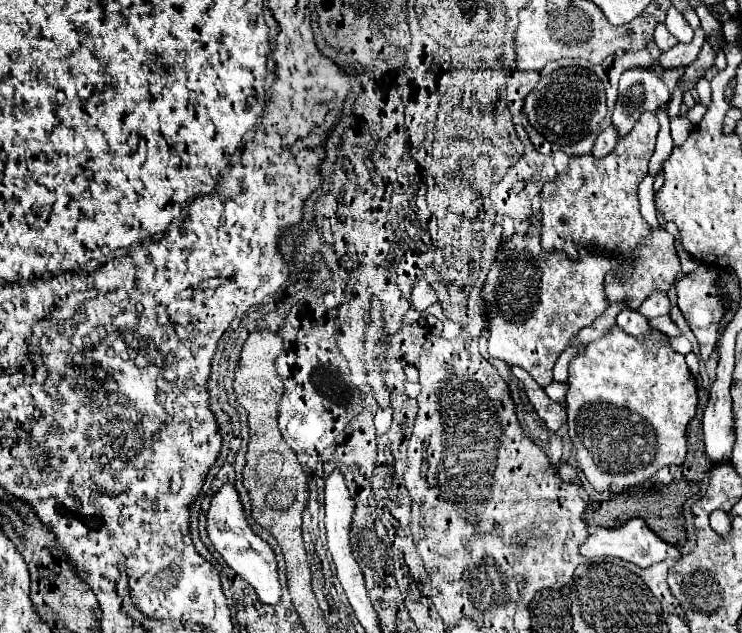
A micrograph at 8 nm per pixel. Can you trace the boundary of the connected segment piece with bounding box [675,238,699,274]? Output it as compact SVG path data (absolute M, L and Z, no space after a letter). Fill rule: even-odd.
M677 238L675 240L675 248L677 248L677 256L679 256L679 260L681 260L681 266L683 266L683 274L689 274L689 272L693 272L697 266L699 266L699 262L683 248L683 242L681 242L681 238Z

